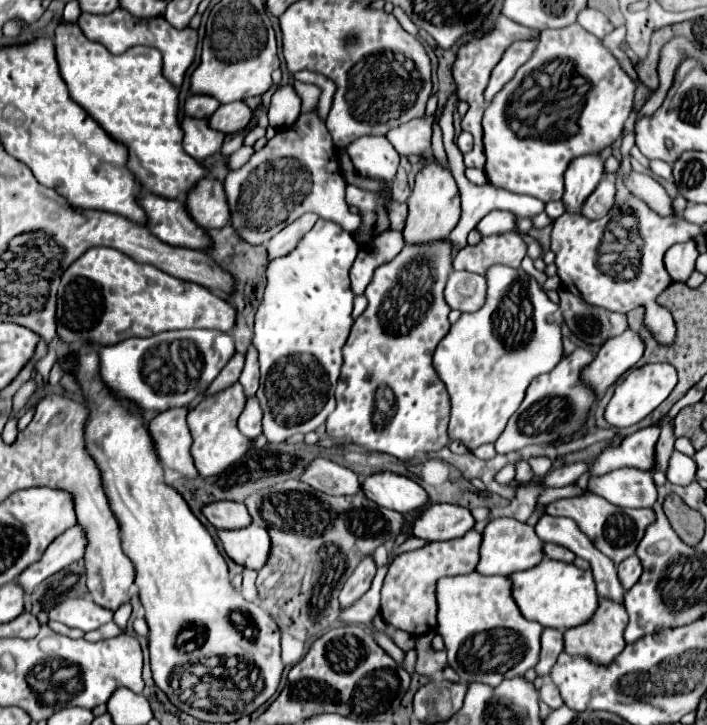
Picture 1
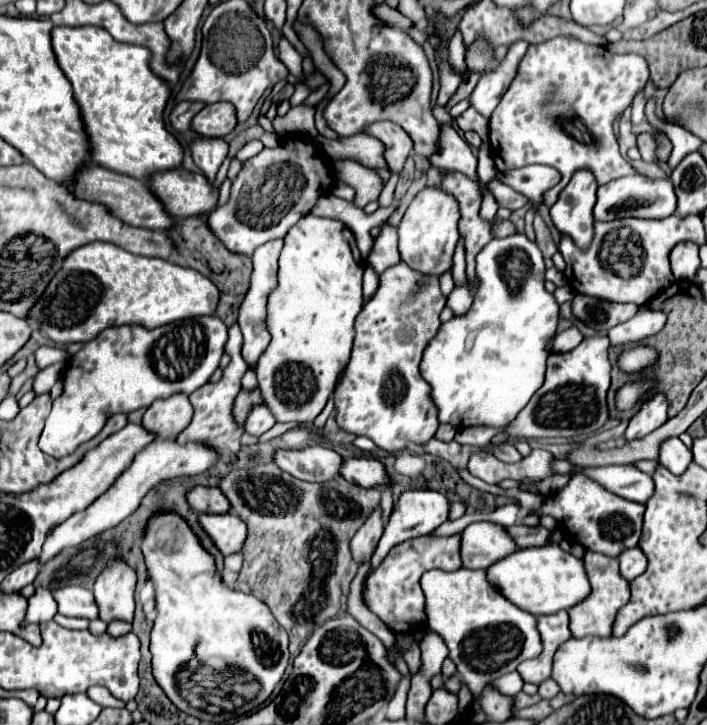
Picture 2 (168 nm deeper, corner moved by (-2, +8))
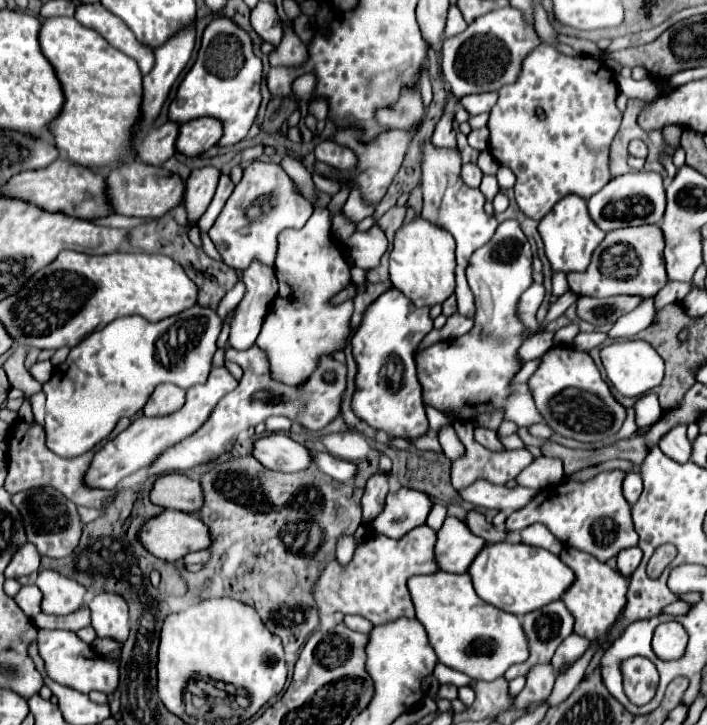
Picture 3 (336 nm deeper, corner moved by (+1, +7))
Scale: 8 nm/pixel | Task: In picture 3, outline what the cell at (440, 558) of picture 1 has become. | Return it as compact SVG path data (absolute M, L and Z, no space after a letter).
M429 525L413 529L399 541L381 535L369 535L369 539L355 551L353 561L347 567L339 567L337 561L331 561L321 573L321 579L315 583L319 615L325 617L335 611L341 611L343 615L361 615L373 625L385 625L401 617L413 619L415 609L411 593L407 589L407 581L413 575L439 571L435 559L435 543L437 531L433 531Z

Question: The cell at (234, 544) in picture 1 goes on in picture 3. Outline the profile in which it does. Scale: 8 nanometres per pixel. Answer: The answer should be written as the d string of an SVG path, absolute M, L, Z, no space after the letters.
M167 509L145 525L145 531L141 531L141 543L145 543L155 557L177 561L187 553L209 549L213 537L209 527L197 515Z

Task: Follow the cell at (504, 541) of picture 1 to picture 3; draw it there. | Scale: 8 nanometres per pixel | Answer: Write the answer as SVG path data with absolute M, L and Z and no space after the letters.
M447 517L437 531L437 563L447 573L467 573L473 559L485 547L485 539L479 539L469 527L457 519Z

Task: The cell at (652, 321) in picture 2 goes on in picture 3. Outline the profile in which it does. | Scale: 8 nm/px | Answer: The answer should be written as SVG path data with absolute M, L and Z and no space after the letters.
M669 281L663 291L659 291L655 295L655 309L663 309L665 305L669 303L675 303L675 301L683 301L685 295L689 293L691 289L691 283L677 283L677 281Z

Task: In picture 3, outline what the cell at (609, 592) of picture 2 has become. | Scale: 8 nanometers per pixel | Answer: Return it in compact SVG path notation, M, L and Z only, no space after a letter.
M565 547L559 557L569 569L573 569L577 577L573 587L563 595L563 603L575 617L575 633L581 637L587 637L589 641L601 639L607 633L607 629L615 623L621 609L625 607L627 579L621 577L615 569L611 569L607 563L601 563L593 555L585 551L577 551L573 547Z

